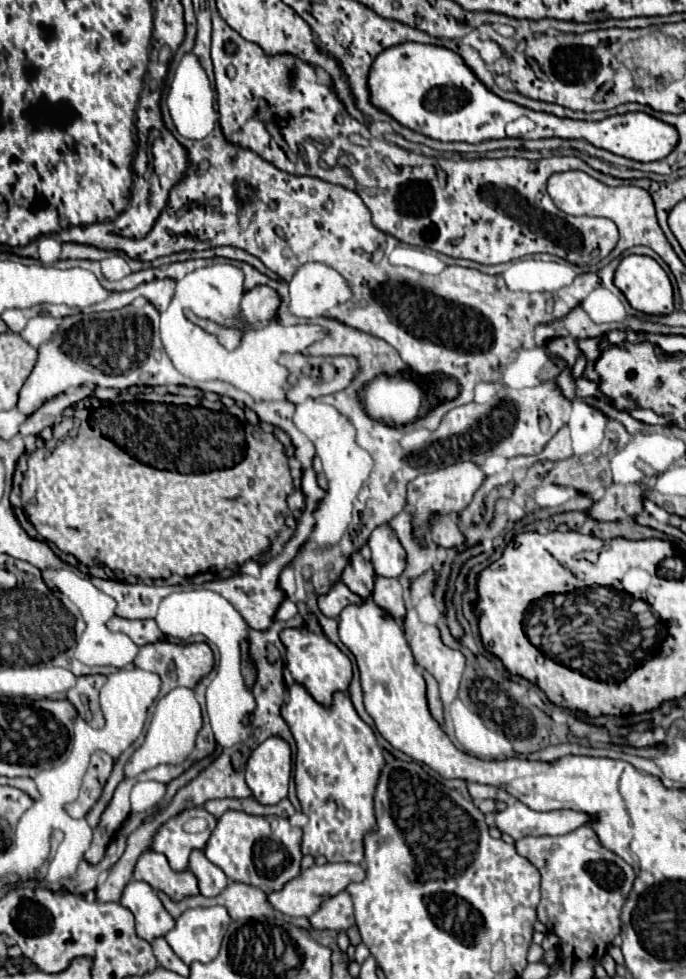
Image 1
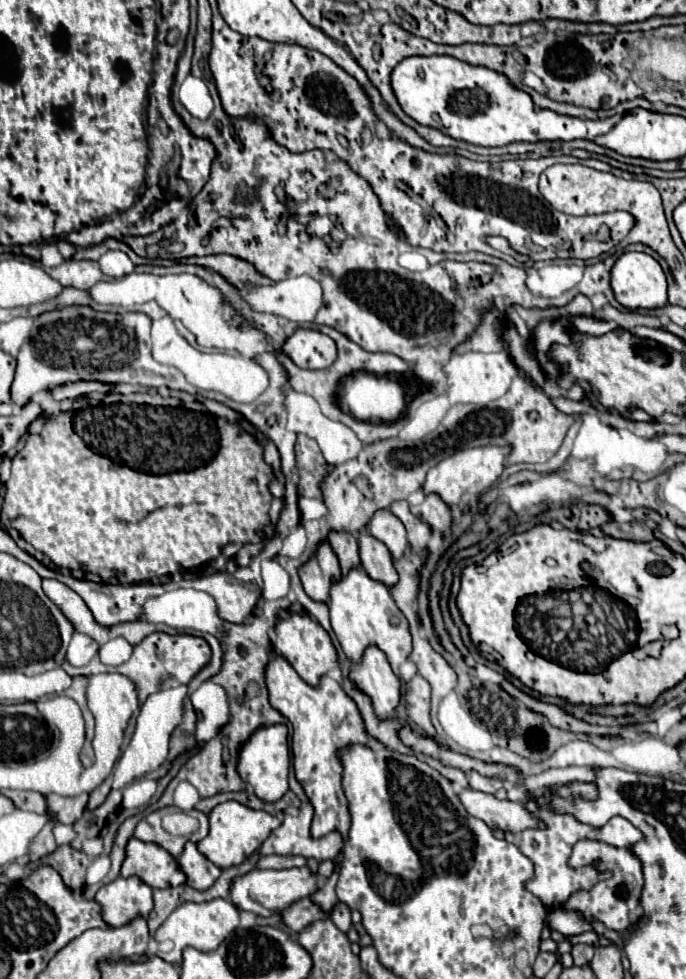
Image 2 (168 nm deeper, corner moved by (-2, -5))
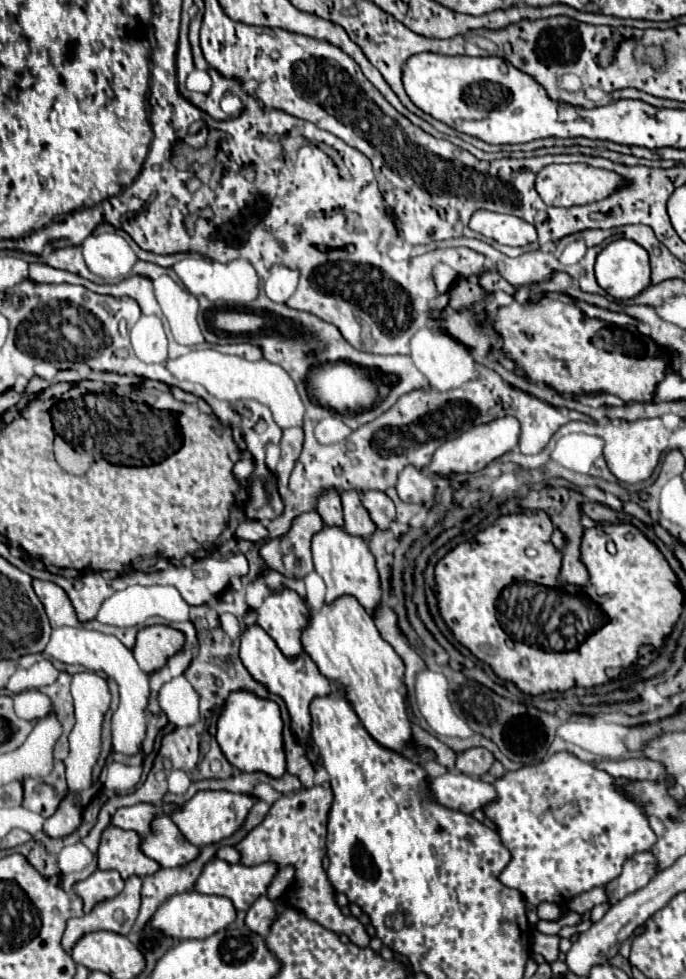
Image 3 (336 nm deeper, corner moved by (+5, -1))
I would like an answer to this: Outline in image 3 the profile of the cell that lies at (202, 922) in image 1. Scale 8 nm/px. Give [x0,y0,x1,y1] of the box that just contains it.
[151,891,235,941]

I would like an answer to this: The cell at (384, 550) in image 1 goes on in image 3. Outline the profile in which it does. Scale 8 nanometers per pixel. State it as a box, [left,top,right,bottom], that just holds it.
[361,491,395,531]

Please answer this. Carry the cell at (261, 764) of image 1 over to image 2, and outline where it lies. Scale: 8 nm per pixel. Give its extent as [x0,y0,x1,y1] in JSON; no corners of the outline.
[238,723,290,801]

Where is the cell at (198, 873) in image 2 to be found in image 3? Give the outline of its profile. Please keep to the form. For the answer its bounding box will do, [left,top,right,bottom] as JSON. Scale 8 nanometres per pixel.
[141,815,199,869]

